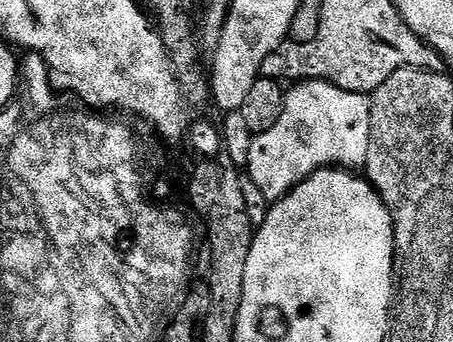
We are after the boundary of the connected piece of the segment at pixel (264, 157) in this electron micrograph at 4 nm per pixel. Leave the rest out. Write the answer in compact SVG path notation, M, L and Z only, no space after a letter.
M326 81L294 84L286 92L279 123L271 131L254 136L247 166L248 180L263 191L266 202L276 203L321 169L360 170L367 159L371 139L369 102L364 93L343 91Z

